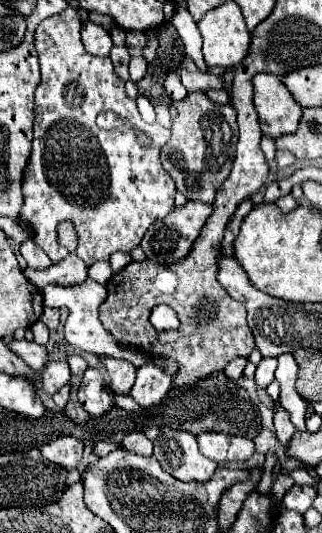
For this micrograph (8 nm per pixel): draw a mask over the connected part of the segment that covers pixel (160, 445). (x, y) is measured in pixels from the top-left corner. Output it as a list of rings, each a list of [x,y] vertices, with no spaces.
[[[163,428],[153,444],[161,468],[183,482],[207,482],[217,470],[217,464],[199,452],[193,434]]]

